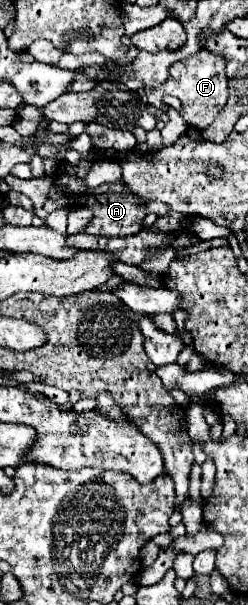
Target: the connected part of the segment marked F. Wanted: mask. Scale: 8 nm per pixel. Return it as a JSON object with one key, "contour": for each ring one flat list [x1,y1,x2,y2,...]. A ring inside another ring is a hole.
{"contour":[[202,49,200,53,196,53,194,57,182,59,178,63,174,63,170,67,170,77,166,79,166,85,162,85,160,89,146,89,148,101,152,105,156,105,158,109,166,109,166,105,162,103,164,95,174,95,180,99,182,103,182,111,180,115,184,117,184,121,190,127,196,129,204,129,210,125,210,121,214,121,214,117,218,115,218,111,226,105,228,101,228,77,226,77,226,59,222,55,214,55,208,49]]}

